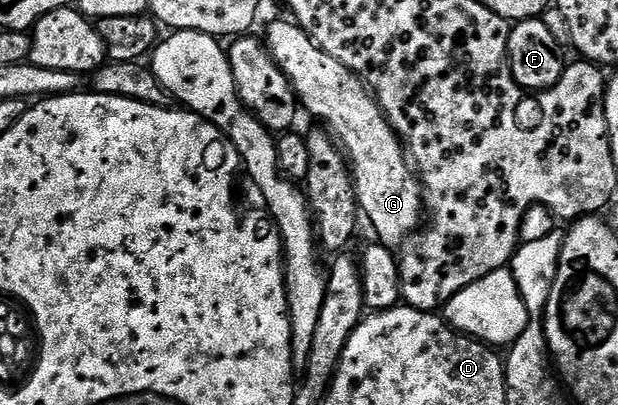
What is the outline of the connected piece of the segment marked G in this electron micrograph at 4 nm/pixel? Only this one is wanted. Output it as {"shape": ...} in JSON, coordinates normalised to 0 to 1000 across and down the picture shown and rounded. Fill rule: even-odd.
{"shape":[[[474,49],[443,52],[430,72],[427,109],[440,146],[460,175],[476,220],[487,267],[495,269],[510,289],[510,301],[519,304],[545,346],[563,390],[566,425],[573,442],[573,477],[579,484],[579,514],[599,543],[613,598],[626,610],[649,607],[650,598],[678,563],[686,536],[686,499],[681,454],[660,405],[659,380],[650,365],[638,316],[625,301],[625,284],[612,264],[610,249],[595,227],[591,210],[557,156],[544,156],[537,136],[516,121],[490,72]]]}

